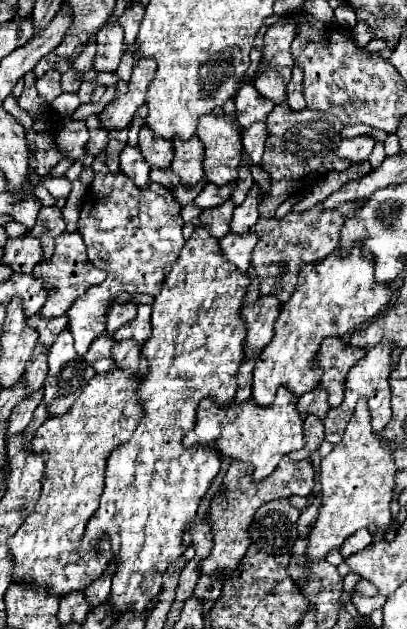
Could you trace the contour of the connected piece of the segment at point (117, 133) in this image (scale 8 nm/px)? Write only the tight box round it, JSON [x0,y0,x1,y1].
[106,128,128,172]

